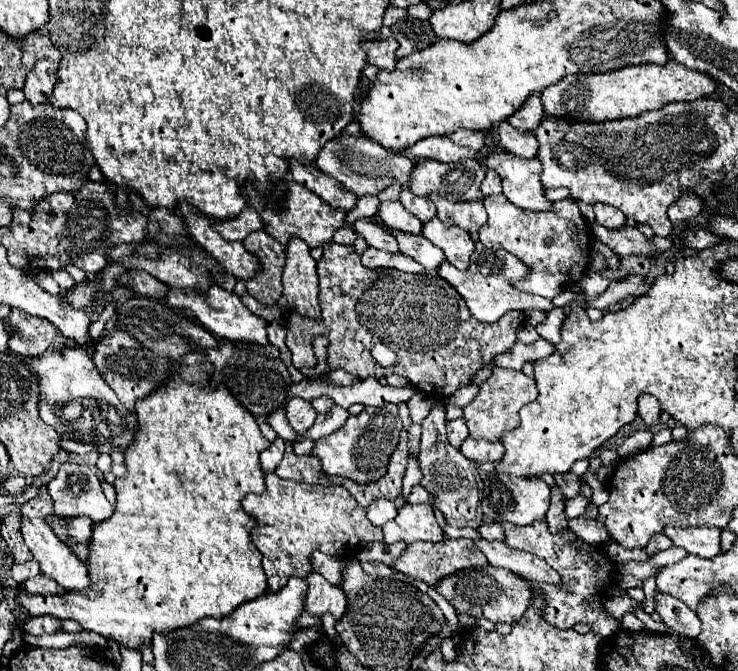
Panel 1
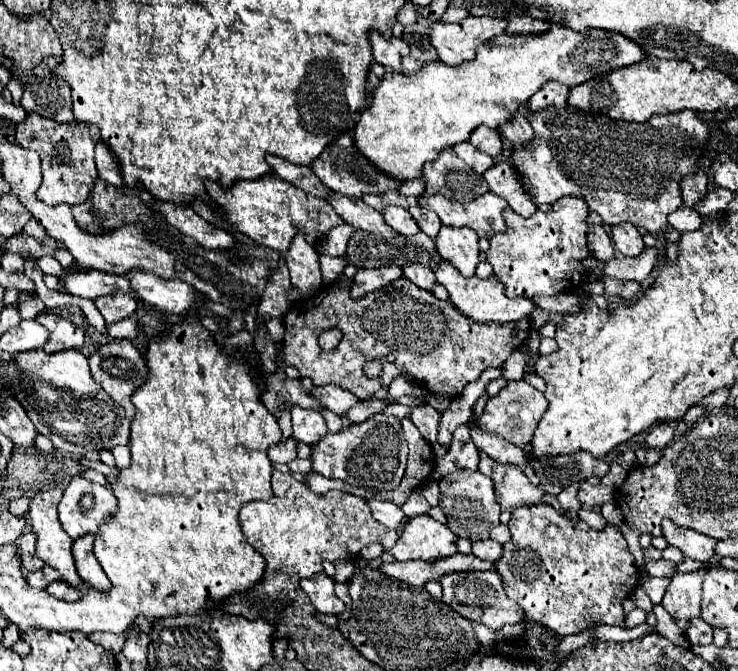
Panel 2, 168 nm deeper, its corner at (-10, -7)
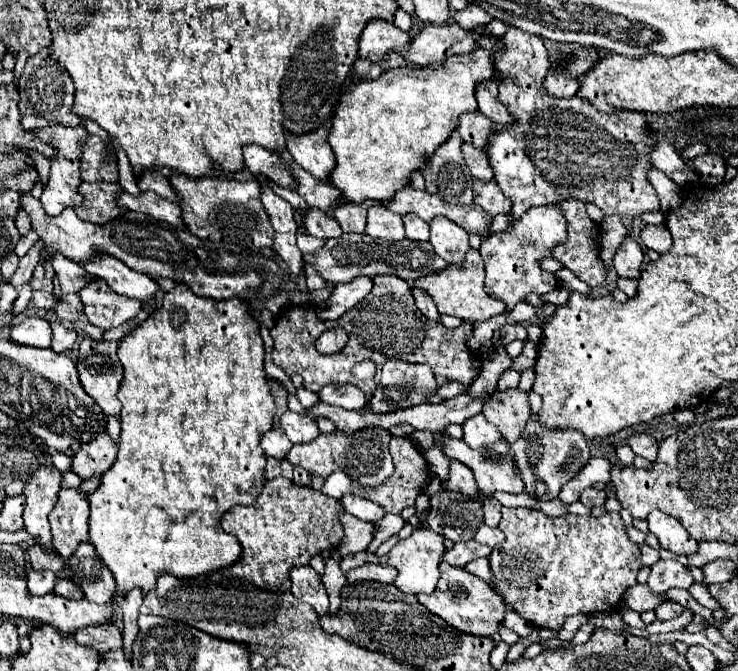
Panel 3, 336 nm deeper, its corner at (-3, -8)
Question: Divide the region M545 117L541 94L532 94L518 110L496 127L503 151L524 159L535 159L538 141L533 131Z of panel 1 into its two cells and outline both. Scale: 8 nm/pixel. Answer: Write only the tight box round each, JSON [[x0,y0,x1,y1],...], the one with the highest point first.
[[507,94,545,132],[496,120,538,159]]

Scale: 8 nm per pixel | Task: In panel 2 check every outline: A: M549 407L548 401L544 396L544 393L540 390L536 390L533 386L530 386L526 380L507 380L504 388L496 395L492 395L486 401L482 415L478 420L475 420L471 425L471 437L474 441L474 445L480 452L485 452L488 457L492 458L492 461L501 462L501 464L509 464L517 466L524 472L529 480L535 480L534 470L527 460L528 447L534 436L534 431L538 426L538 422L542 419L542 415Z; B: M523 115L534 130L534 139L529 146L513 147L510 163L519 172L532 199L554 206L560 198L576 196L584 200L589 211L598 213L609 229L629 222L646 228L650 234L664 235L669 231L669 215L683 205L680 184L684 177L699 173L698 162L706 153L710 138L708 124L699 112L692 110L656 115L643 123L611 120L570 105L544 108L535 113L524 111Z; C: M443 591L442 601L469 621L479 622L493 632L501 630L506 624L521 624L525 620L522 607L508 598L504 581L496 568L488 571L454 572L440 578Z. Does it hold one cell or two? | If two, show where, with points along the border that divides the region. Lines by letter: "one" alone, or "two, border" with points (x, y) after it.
A: two, border (474, 423), (479, 429), (495, 433), (527, 450)
B: one
C: one

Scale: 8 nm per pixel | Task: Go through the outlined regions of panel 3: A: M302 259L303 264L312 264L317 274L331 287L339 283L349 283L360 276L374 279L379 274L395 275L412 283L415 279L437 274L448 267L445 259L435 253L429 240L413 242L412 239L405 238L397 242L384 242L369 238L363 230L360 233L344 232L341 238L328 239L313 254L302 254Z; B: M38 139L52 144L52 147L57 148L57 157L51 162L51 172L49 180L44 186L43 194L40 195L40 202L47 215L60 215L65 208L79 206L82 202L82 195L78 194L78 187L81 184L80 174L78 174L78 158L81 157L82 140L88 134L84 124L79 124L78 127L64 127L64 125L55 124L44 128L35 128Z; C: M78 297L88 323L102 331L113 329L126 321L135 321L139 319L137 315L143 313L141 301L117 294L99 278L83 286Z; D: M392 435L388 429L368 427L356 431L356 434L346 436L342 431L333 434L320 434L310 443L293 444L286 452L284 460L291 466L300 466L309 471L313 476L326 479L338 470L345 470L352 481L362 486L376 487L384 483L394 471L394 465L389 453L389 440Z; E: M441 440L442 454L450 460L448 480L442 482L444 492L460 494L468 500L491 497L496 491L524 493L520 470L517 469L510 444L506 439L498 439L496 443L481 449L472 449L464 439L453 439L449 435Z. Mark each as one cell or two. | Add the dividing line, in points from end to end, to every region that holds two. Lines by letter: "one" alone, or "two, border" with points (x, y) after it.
A: one
B: one
C: one
D: one
E: two, border (450, 461), (457, 460), (466, 466), (472, 473), (481, 496)

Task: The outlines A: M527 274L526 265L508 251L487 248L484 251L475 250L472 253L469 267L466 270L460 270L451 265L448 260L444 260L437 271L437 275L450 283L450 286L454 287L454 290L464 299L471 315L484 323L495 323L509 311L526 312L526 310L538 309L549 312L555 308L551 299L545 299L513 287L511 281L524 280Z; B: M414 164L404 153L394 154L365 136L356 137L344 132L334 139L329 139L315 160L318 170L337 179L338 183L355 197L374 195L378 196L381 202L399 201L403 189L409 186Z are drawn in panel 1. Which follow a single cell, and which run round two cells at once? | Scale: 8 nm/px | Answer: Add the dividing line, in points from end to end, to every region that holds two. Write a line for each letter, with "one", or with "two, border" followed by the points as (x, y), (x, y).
A: one
B: two, border (405, 187), (394, 183), (376, 195)

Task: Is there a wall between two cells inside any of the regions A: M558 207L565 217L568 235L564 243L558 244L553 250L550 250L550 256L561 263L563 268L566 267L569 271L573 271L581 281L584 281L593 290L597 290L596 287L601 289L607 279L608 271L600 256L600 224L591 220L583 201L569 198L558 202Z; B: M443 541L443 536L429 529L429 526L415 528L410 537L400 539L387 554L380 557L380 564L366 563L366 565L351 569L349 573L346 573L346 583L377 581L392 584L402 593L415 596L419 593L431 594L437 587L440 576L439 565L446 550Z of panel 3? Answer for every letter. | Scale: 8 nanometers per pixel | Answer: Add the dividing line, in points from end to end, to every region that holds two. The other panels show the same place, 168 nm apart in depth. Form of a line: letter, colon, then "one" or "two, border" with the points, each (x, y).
A: one
B: two, border (380, 564), (389, 565), (396, 572), (392, 584)

